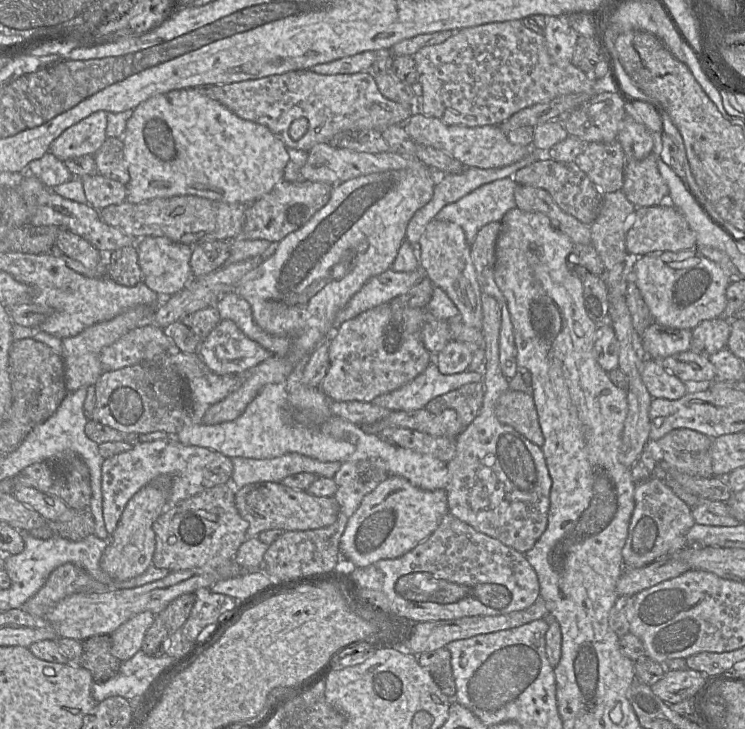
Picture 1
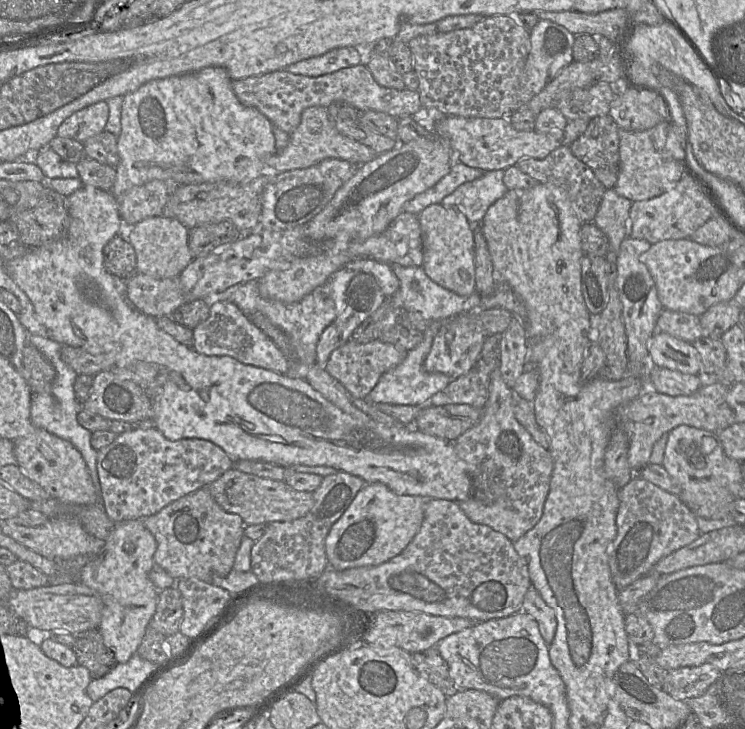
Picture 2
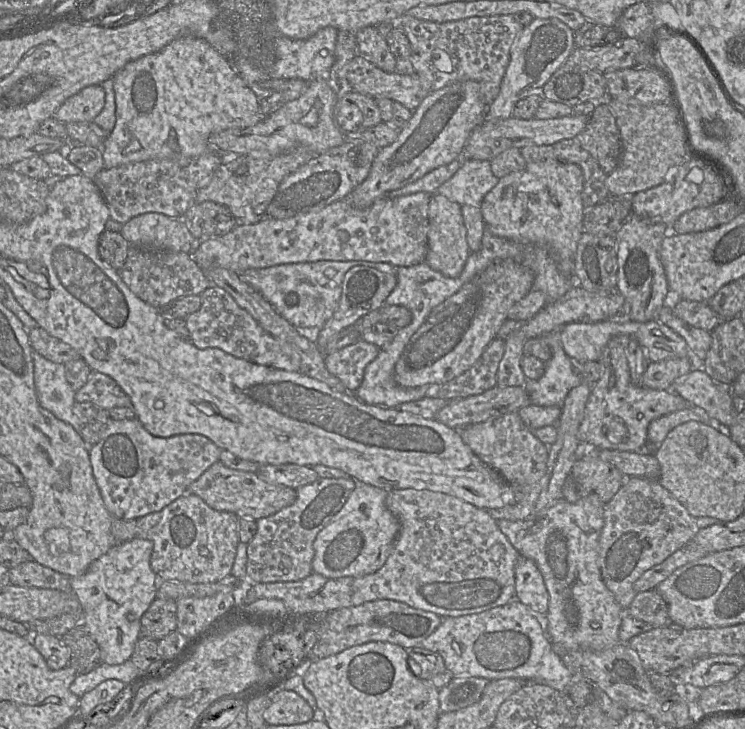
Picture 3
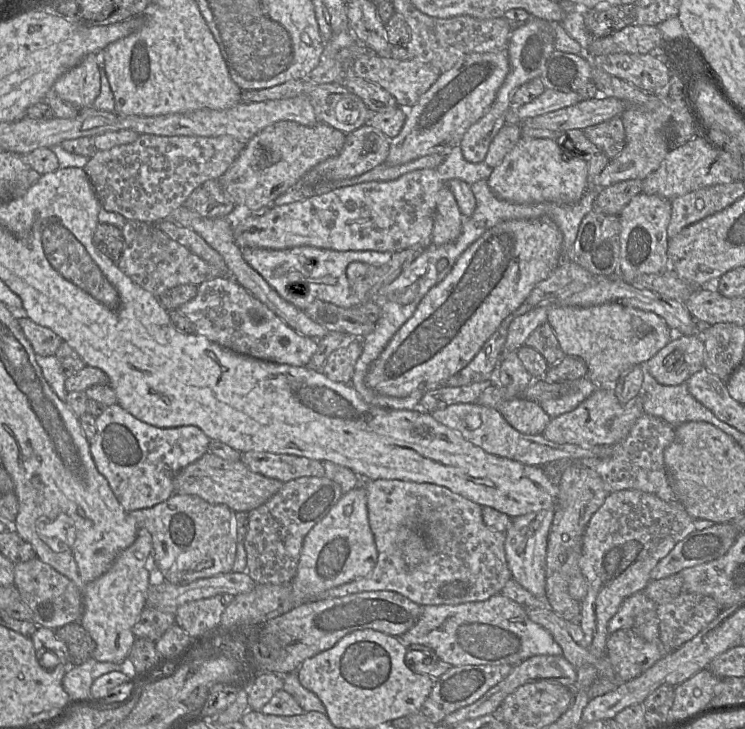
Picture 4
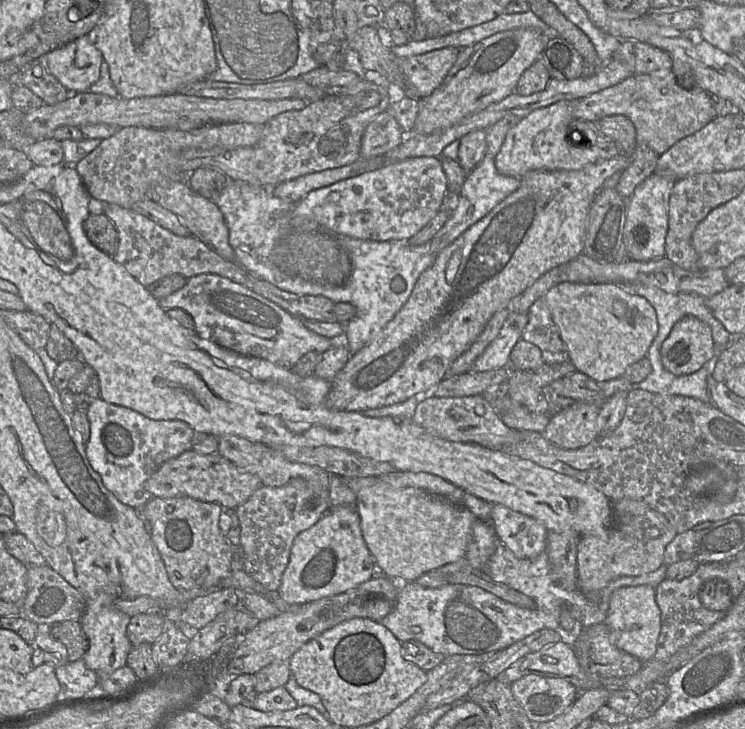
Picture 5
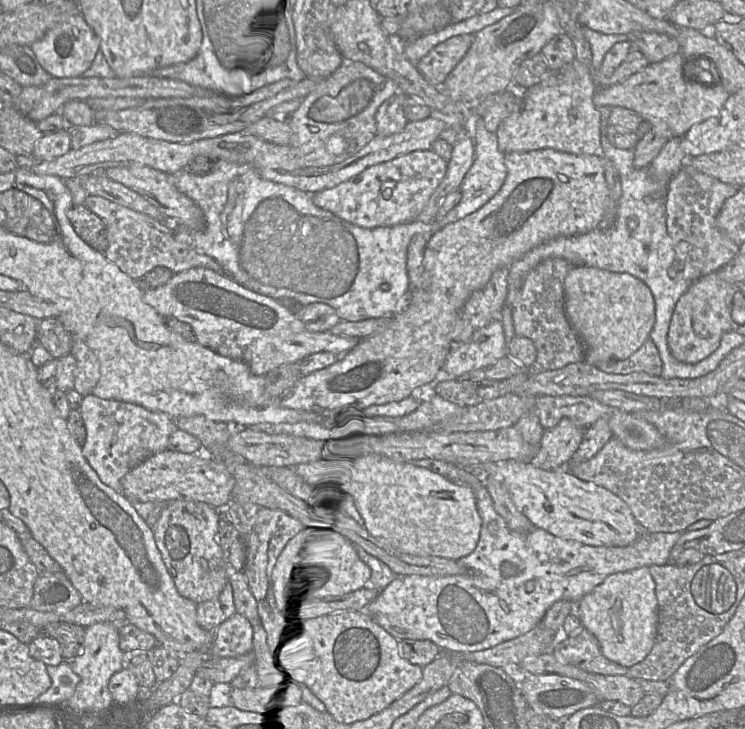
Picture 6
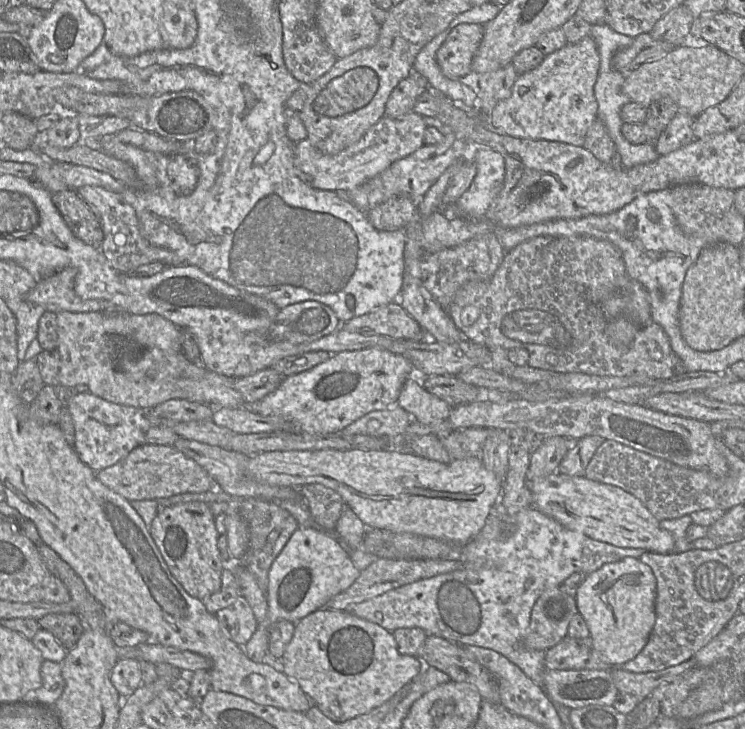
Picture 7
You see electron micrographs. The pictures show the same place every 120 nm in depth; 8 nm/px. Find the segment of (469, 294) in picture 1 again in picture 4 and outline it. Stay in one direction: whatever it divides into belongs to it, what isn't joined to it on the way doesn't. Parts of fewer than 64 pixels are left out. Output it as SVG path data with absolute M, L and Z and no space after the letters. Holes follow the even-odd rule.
M444 185L437 196L432 243L443 245L455 241L462 232L463 219L454 195Z

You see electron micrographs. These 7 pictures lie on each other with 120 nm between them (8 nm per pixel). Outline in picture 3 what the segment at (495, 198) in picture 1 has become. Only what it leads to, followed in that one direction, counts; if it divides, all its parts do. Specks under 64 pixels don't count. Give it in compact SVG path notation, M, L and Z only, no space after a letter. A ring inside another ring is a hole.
M462 157L461 167L438 188L437 192L460 206L480 208L485 195L498 181L489 161Z

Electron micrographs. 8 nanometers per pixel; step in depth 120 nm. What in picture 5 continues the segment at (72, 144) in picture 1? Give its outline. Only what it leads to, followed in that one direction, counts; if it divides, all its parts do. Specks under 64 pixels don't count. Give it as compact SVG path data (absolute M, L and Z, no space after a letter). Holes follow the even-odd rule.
M83 35L64 46L56 48L39 57L43 66L71 93L88 92L100 77L100 64L103 56L91 42L88 35Z

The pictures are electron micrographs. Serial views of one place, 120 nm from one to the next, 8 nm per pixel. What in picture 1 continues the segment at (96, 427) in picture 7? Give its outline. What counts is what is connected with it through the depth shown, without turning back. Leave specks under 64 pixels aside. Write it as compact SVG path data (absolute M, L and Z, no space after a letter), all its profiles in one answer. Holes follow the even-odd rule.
M174 437L139 442L130 450L107 458L102 465L102 498L105 528L111 536L131 498L153 481L169 484L169 506L176 506L201 492L229 484L233 473L231 458L220 452L181 444Z

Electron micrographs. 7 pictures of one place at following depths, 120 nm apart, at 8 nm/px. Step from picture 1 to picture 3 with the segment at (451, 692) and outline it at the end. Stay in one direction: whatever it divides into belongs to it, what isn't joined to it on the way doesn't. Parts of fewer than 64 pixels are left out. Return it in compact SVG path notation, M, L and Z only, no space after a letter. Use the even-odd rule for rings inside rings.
M422 646L406 649L411 649L411 653L407 653L408 667L415 676L431 681L438 689L446 686L453 679L454 676L446 669L443 658L438 653L431 652Z

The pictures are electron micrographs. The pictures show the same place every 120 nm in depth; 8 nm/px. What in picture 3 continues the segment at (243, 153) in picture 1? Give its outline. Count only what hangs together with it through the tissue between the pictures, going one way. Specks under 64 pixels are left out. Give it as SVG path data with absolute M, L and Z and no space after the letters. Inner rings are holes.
M185 35L158 52L127 63L112 77L116 124L102 147L105 168L149 160L171 160L187 166L209 149L209 137L229 128L247 128L263 119L261 101L222 55L204 39Z

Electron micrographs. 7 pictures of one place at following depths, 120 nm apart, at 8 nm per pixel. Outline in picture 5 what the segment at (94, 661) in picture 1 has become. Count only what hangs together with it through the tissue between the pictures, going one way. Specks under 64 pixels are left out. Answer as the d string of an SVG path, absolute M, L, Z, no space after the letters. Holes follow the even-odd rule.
M78 620L53 623L43 629L65 645L69 662L80 660L89 648L88 638Z

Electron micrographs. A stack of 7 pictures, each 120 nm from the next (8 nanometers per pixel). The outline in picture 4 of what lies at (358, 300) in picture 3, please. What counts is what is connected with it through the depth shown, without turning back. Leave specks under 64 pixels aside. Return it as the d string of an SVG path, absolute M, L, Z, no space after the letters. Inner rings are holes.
M425 249L398 251L387 263L380 266L351 263L346 268L346 275L352 293L361 304L371 302L371 298L382 287L392 283Z

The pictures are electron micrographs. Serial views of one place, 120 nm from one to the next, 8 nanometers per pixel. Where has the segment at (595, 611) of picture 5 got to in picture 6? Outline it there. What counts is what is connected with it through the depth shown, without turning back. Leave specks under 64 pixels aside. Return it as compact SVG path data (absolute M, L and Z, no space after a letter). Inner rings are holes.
M423 458L414 460L414 465L418 467L427 468L449 481L457 484L469 487L476 499L476 505L478 513L481 517L481 530L480 537L475 549L468 554L467 556L461 558L457 562L464 568L464 572L458 575L453 576L422 576L422 575L405 575L405 576L396 576L391 583L383 589L379 594L365 607L363 610L374 622L376 622L379 626L381 626L385 631L387 631L391 636L396 638L398 641L404 639L411 640L430 640L435 643L443 653L469 653L482 651L489 648L492 648L500 643L505 641L517 638L521 635L526 634L531 629L533 629L540 621L543 621L543 618L547 612L547 610L557 601L565 600L571 603L577 604L583 596L591 592L596 586L601 584L609 575L619 573L619 572L627 572L640 567L649 567L652 565L664 565L669 563L670 561L670 553L680 536L683 532L645 532L642 534L634 543L624 547L618 546L590 546L575 540L566 540L560 537L557 537L541 528L532 527L528 532L518 532L510 529L505 520L496 512L491 496L485 488L484 483L479 480L475 475L466 471L465 468L444 462L442 460L431 459L431 458ZM527 581L534 581L535 587L533 591L526 591L525 584Z

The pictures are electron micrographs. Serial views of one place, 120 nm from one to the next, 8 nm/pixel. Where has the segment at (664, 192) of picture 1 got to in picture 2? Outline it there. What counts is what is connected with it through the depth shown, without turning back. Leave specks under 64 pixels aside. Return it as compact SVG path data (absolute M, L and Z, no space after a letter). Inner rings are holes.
M669 120L644 131L618 129L619 134L619 171L613 190L631 202L644 201L657 197L672 189L677 182L688 174L685 162L672 158L667 152L666 140Z

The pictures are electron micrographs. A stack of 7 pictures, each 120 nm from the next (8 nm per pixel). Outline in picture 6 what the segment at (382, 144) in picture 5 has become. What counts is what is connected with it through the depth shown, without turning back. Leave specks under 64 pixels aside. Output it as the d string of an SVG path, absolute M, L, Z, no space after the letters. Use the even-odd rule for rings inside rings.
M399 91L379 107L375 117L377 135L390 136L404 129L408 122L404 112L406 96Z

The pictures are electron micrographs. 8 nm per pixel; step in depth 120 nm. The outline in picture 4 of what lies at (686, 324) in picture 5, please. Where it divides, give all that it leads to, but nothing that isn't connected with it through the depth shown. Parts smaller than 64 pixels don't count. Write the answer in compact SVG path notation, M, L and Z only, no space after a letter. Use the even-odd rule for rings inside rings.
M700 334L674 335L646 365L649 374L659 383L676 386L686 382L704 367L704 341Z

